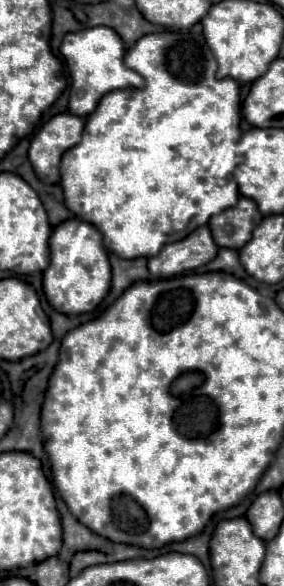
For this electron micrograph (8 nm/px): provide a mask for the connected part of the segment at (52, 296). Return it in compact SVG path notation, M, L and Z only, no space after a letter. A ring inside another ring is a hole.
M83 220L61 222L49 240L51 264L43 272L43 288L49 304L61 314L91 312L105 298L111 284L111 266L101 242L101 232Z

